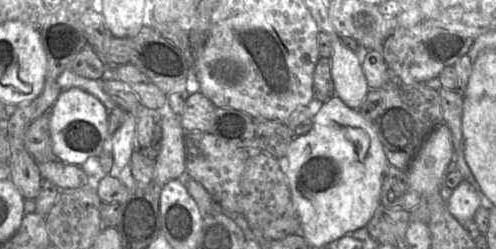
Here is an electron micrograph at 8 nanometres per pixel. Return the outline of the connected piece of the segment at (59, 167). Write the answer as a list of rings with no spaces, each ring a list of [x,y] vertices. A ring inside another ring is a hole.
[[[61,160],[39,163],[38,168],[44,180],[51,181],[62,191],[86,186],[89,177],[81,166],[68,164]]]

